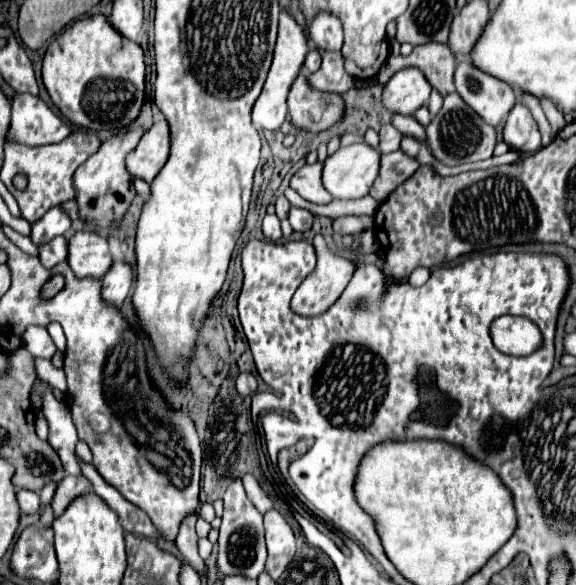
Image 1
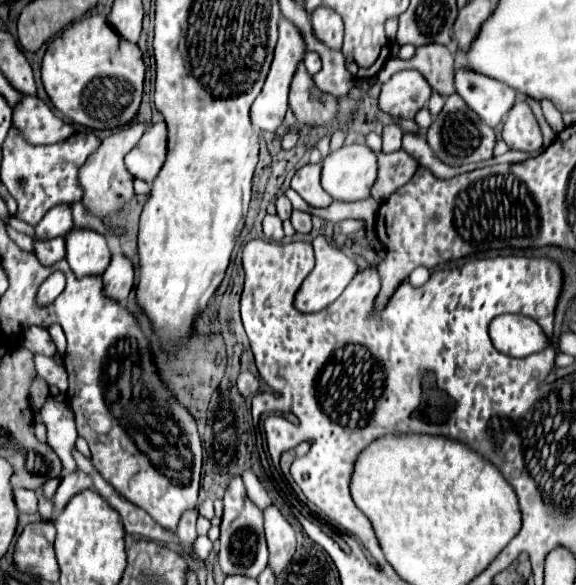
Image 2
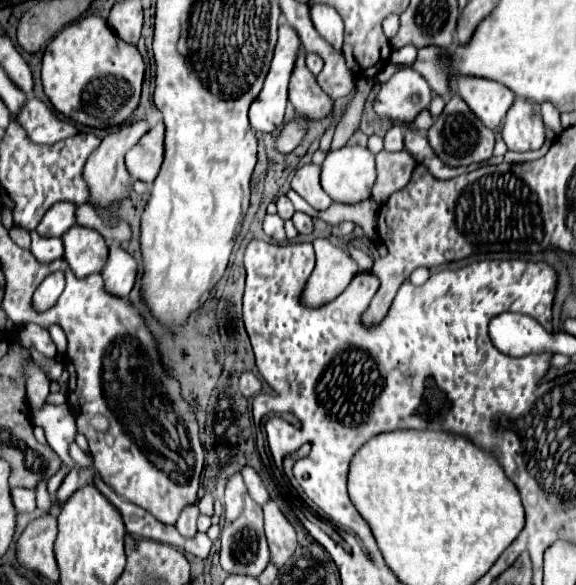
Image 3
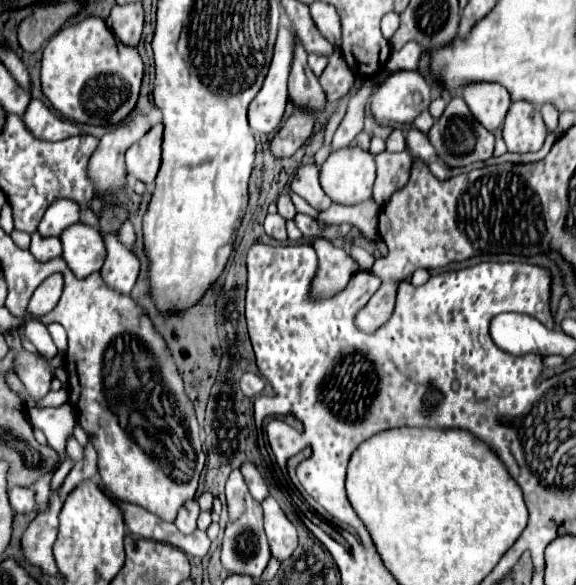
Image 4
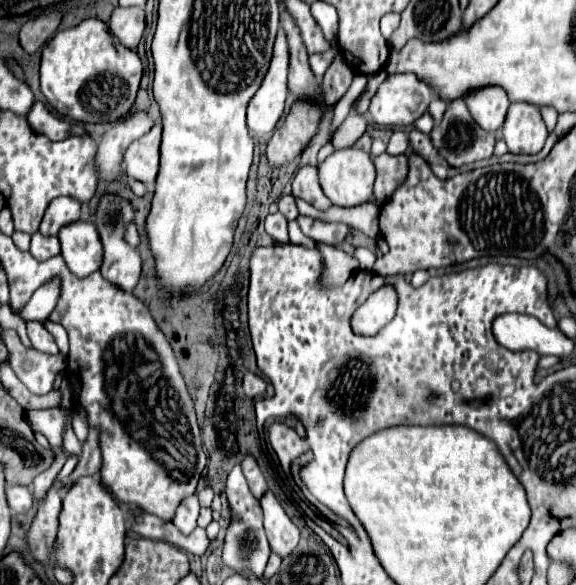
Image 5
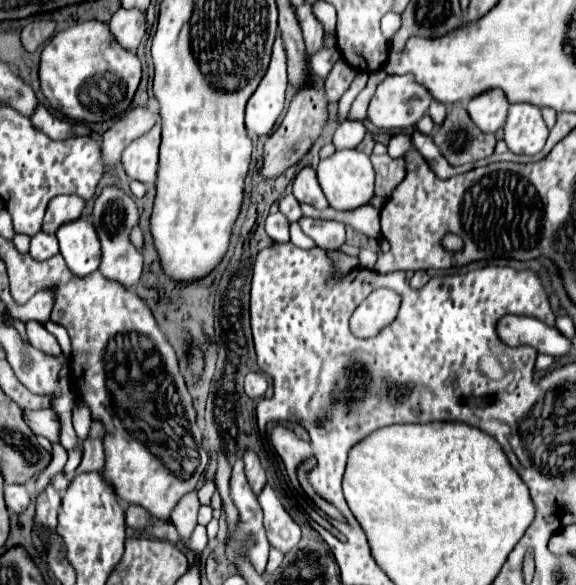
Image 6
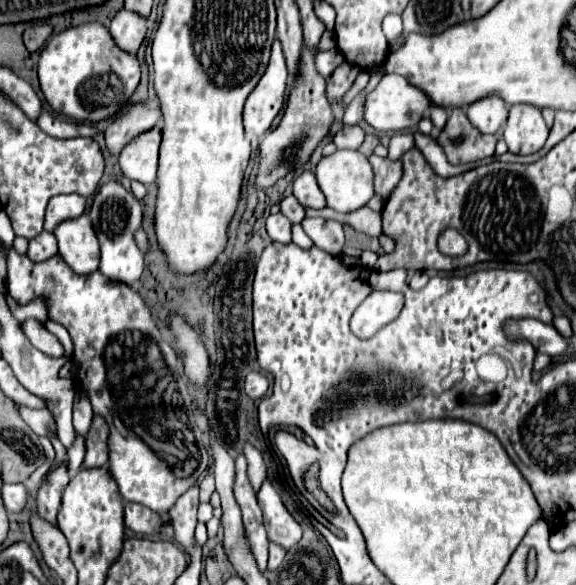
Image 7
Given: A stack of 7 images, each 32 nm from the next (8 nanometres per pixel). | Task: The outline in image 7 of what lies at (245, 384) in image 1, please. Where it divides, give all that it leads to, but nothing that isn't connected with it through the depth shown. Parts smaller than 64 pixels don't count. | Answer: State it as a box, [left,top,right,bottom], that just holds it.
[246,372,268,400]

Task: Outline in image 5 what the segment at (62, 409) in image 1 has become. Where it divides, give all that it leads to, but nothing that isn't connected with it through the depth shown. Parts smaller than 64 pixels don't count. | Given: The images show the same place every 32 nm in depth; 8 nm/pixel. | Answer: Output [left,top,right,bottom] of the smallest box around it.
[26,408,72,446]

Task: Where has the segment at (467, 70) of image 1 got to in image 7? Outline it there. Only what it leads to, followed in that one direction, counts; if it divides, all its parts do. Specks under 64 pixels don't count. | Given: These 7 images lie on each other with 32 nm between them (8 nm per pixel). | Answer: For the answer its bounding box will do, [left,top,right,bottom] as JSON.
[466,96,508,134]

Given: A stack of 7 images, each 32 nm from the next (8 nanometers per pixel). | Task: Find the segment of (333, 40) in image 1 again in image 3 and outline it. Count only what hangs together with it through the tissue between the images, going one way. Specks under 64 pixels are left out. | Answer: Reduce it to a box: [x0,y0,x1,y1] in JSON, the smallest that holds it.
[310,4,342,50]

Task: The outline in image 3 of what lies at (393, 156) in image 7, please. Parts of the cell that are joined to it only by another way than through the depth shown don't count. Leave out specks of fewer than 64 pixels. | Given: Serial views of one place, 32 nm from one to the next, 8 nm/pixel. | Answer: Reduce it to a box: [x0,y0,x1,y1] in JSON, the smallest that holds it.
[384,126,404,152]

